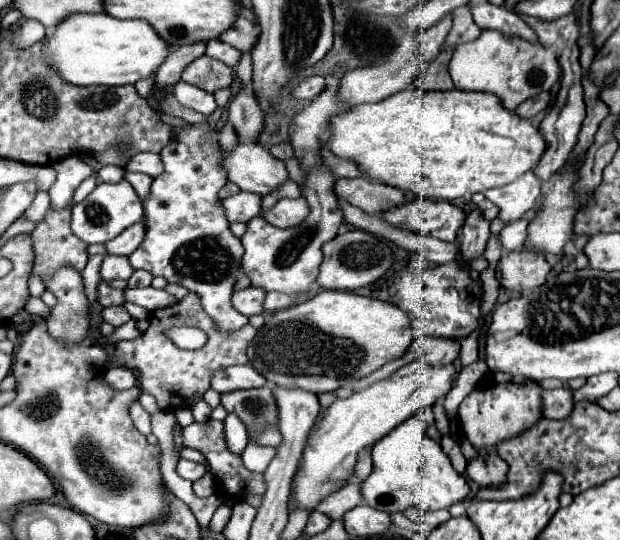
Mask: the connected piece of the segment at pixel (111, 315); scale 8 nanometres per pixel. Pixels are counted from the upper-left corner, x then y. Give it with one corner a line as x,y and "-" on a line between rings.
107,307
103,309
103,321
119,327
119,325
125,325
127,321
131,319
131,315
127,313
125,307

